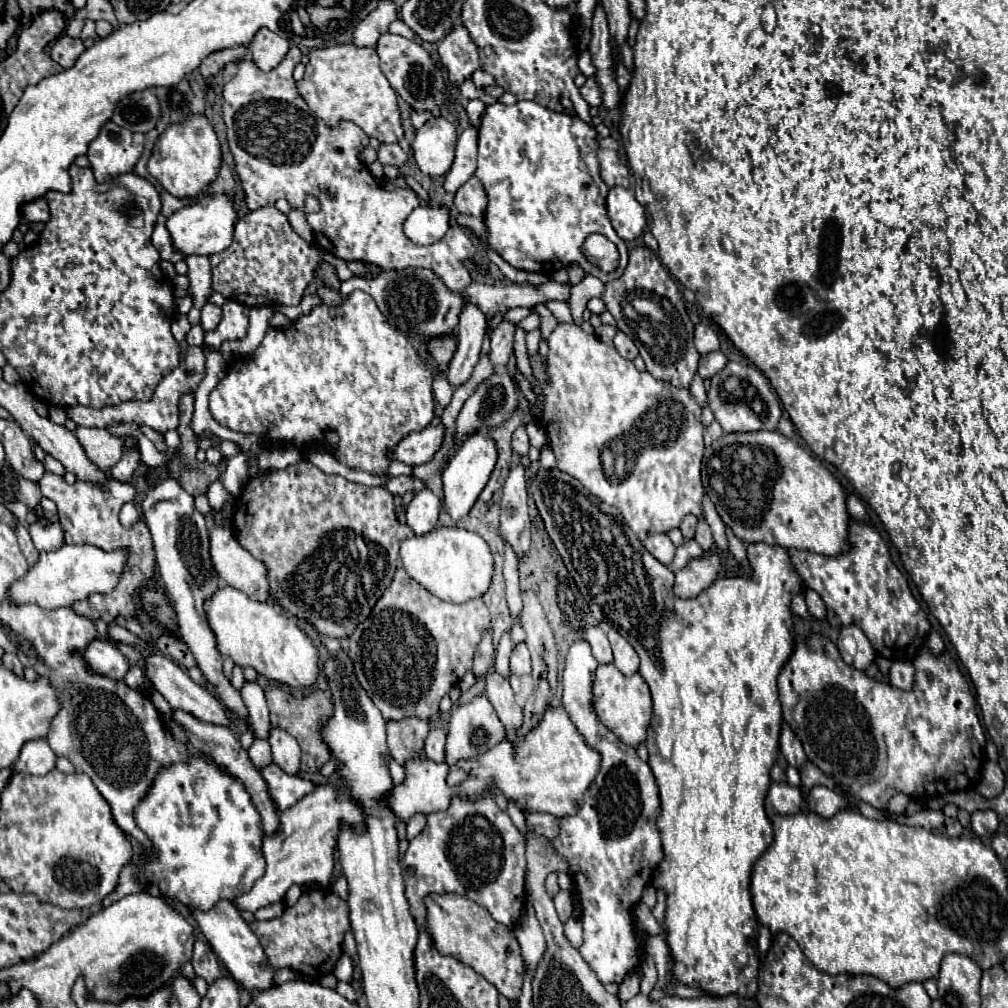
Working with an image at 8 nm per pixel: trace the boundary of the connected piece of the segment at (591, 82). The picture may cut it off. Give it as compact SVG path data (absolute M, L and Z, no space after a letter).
M589 76L587 82L581 86L581 96L587 100L589 106L599 106L601 104L601 90L595 80L595 76Z

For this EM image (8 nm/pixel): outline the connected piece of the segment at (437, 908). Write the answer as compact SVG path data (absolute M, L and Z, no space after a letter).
M427 894L425 908L427 932L439 954L453 956L459 962L471 966L485 980L489 980L507 1000L519 998L523 986L523 962L519 942L511 928L499 924L485 908L459 894Z

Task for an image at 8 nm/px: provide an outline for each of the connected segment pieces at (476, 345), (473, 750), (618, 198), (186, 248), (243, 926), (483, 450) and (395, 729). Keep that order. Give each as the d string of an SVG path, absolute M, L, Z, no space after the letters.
M465 306L457 328L457 350L447 366L447 380L451 386L461 386L471 378L471 372L479 362L483 338L485 316L477 306Z
M477 696L467 704L457 704L451 710L451 720L449 720L449 732L447 732L447 746L445 746L445 762L449 764L449 774L447 774L447 784L457 786L463 780L467 780L467 772L457 766L459 760L471 760L481 756L483 752L491 750L497 746L501 740L505 740L505 728L501 726L491 702L485 696Z
M611 188L607 194L607 214L615 232L623 240L635 240L645 230L645 208L635 200L629 188Z
M217 194L217 196L205 196L197 200L197 204L177 210L177 214L173 214L165 226L169 230L173 248L183 256L191 256L191 254L211 256L223 252L231 244L235 222L237 222L237 214L231 198L225 194Z
M229 900L217 902L207 912L203 912L199 908L193 908L193 906L189 910L191 910L193 918L197 920L203 936L211 944L213 952L219 956L219 960L223 960L223 964L227 966L227 970L231 972L231 976L245 990L249 990L249 992L253 992L253 990L269 990L273 986L275 970L269 966L267 956L265 956L265 950L259 944L259 938L253 934L253 930L249 928L249 924L239 916L237 908Z
M473 434L469 436L461 448L449 458L447 466L443 468L441 480L443 480L443 508L441 512L451 518L451 522L459 522L467 516L471 506L475 504L477 496L485 488L493 468L497 462L497 448L495 442L487 434Z
M405 718L399 722L387 722L387 744L393 760L405 766L407 760L419 756L423 752L423 742L433 728L447 728L447 722L441 718Z

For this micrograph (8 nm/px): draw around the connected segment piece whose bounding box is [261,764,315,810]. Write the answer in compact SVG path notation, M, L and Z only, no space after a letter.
M269 764L261 768L261 776L267 782L269 796L277 810L287 810L297 800L301 800L305 794L315 790L315 784L309 780L303 780L301 776L285 774L277 764Z

